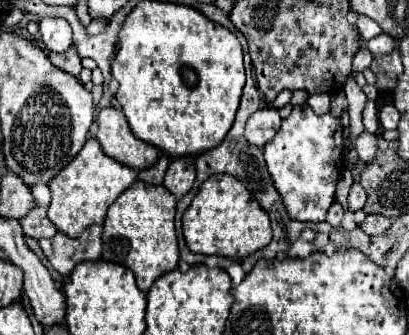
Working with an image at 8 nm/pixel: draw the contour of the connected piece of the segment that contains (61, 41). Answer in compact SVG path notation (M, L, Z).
M44 18L40 34L46 52L64 52L72 44L72 28L64 18Z

